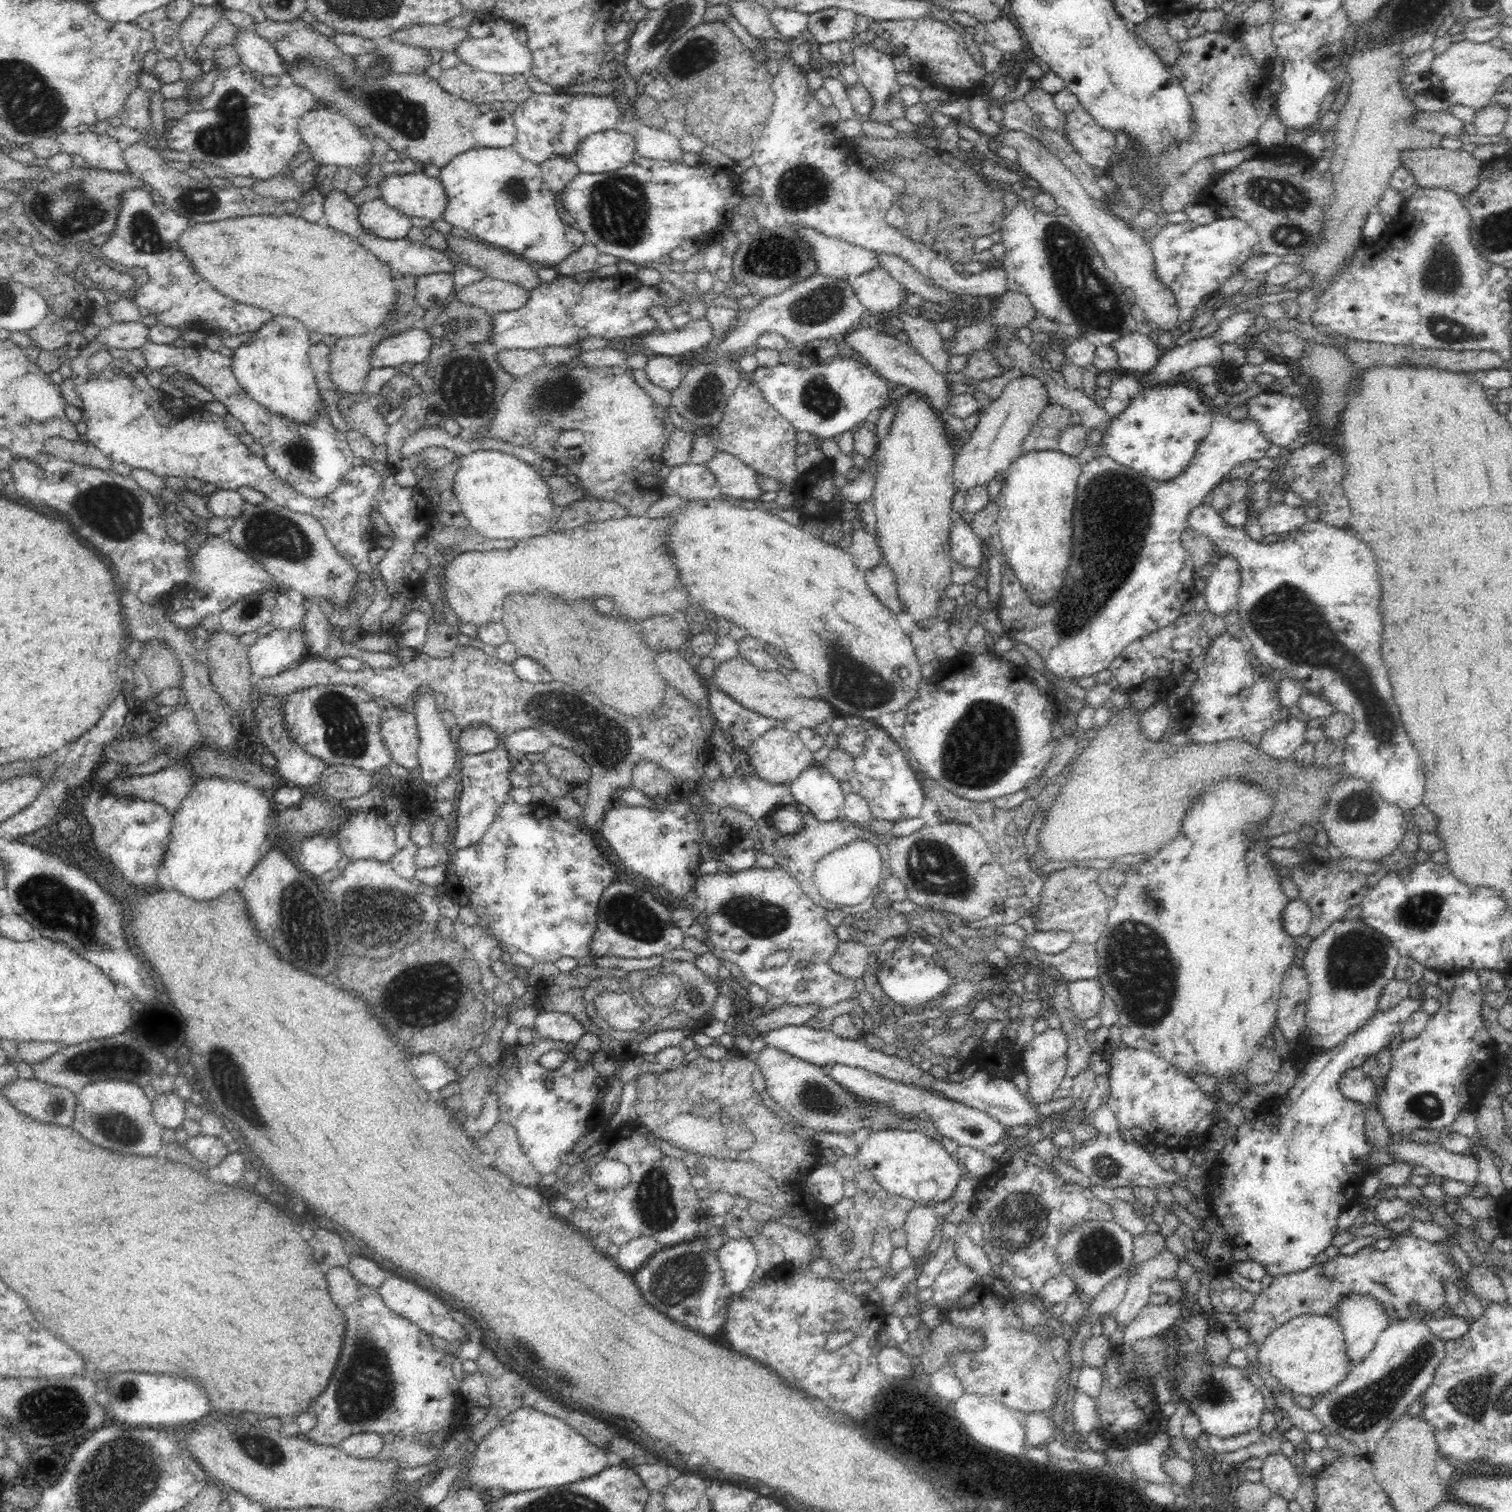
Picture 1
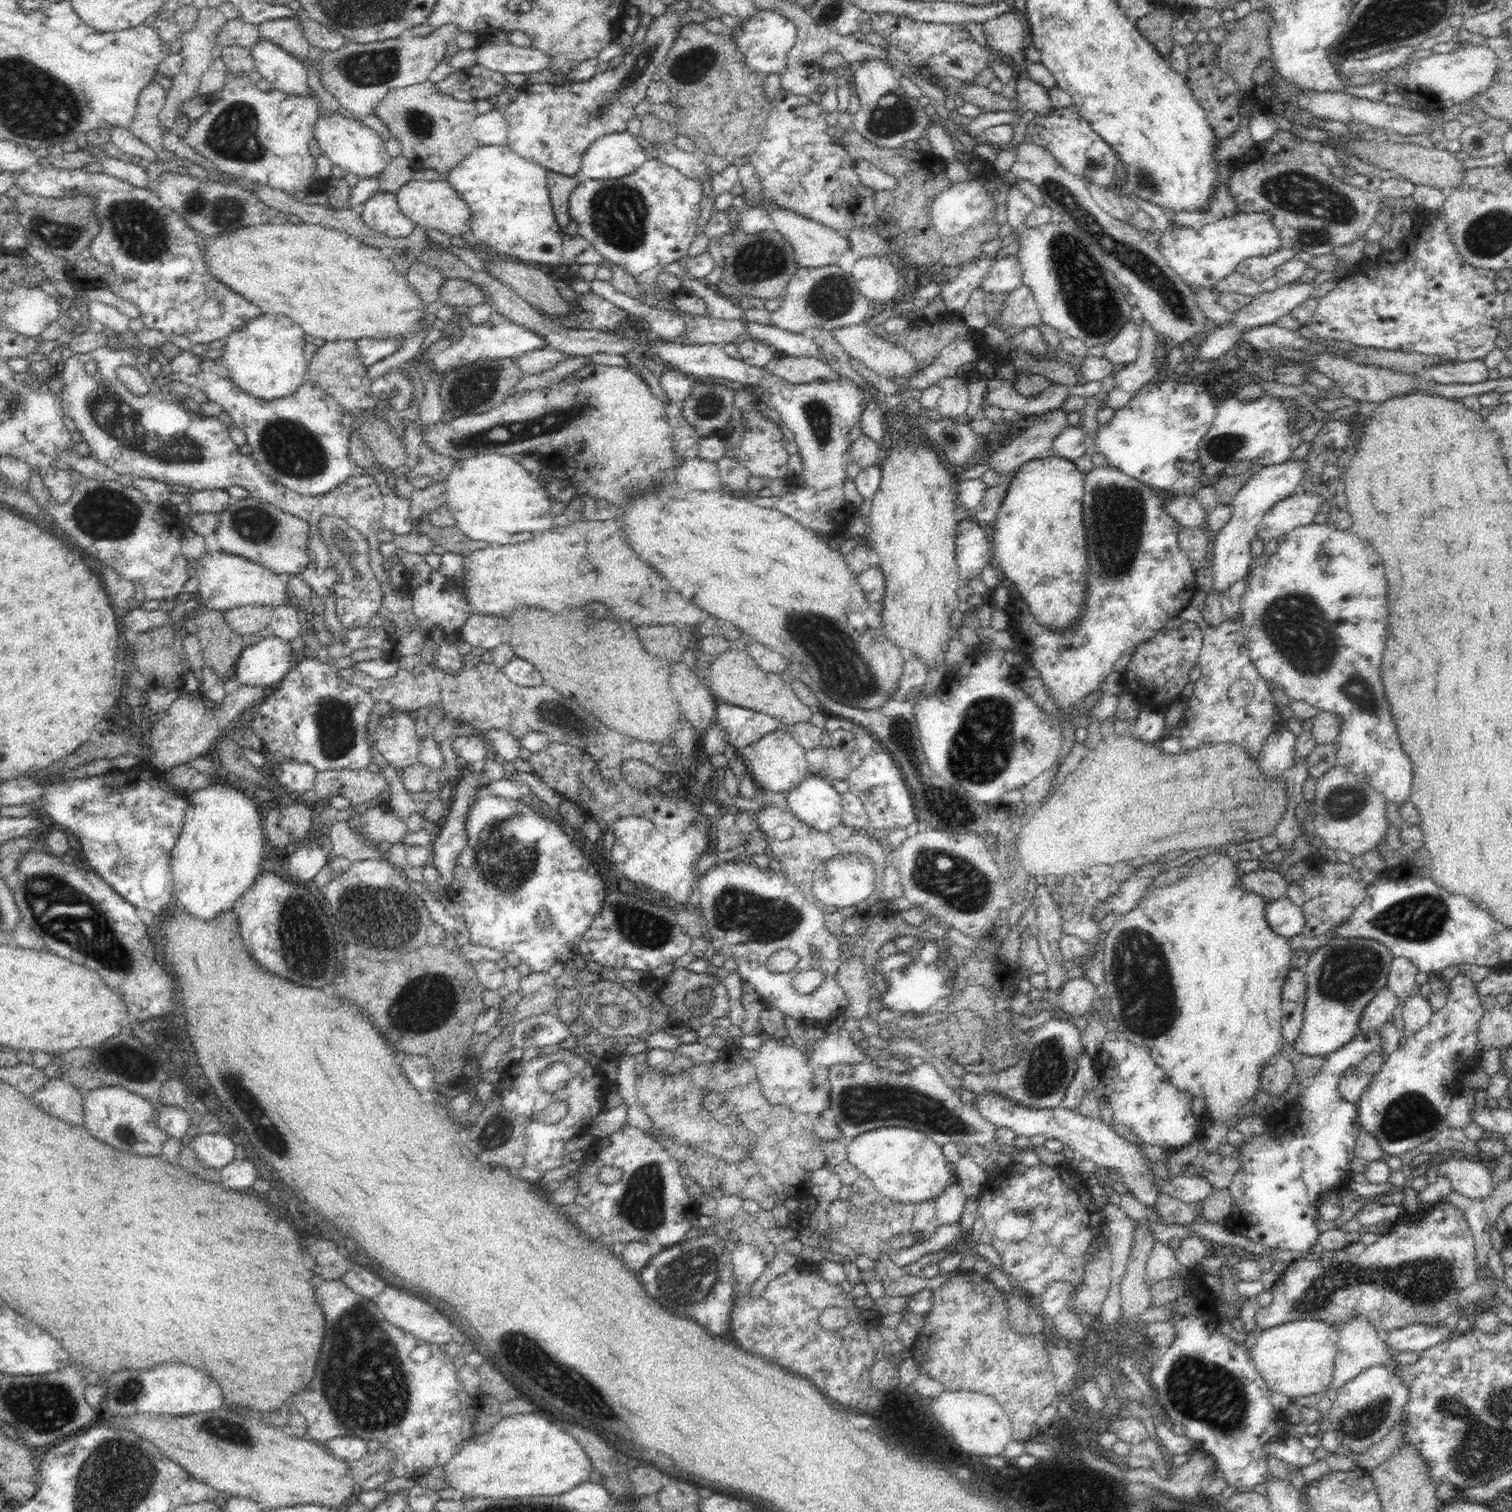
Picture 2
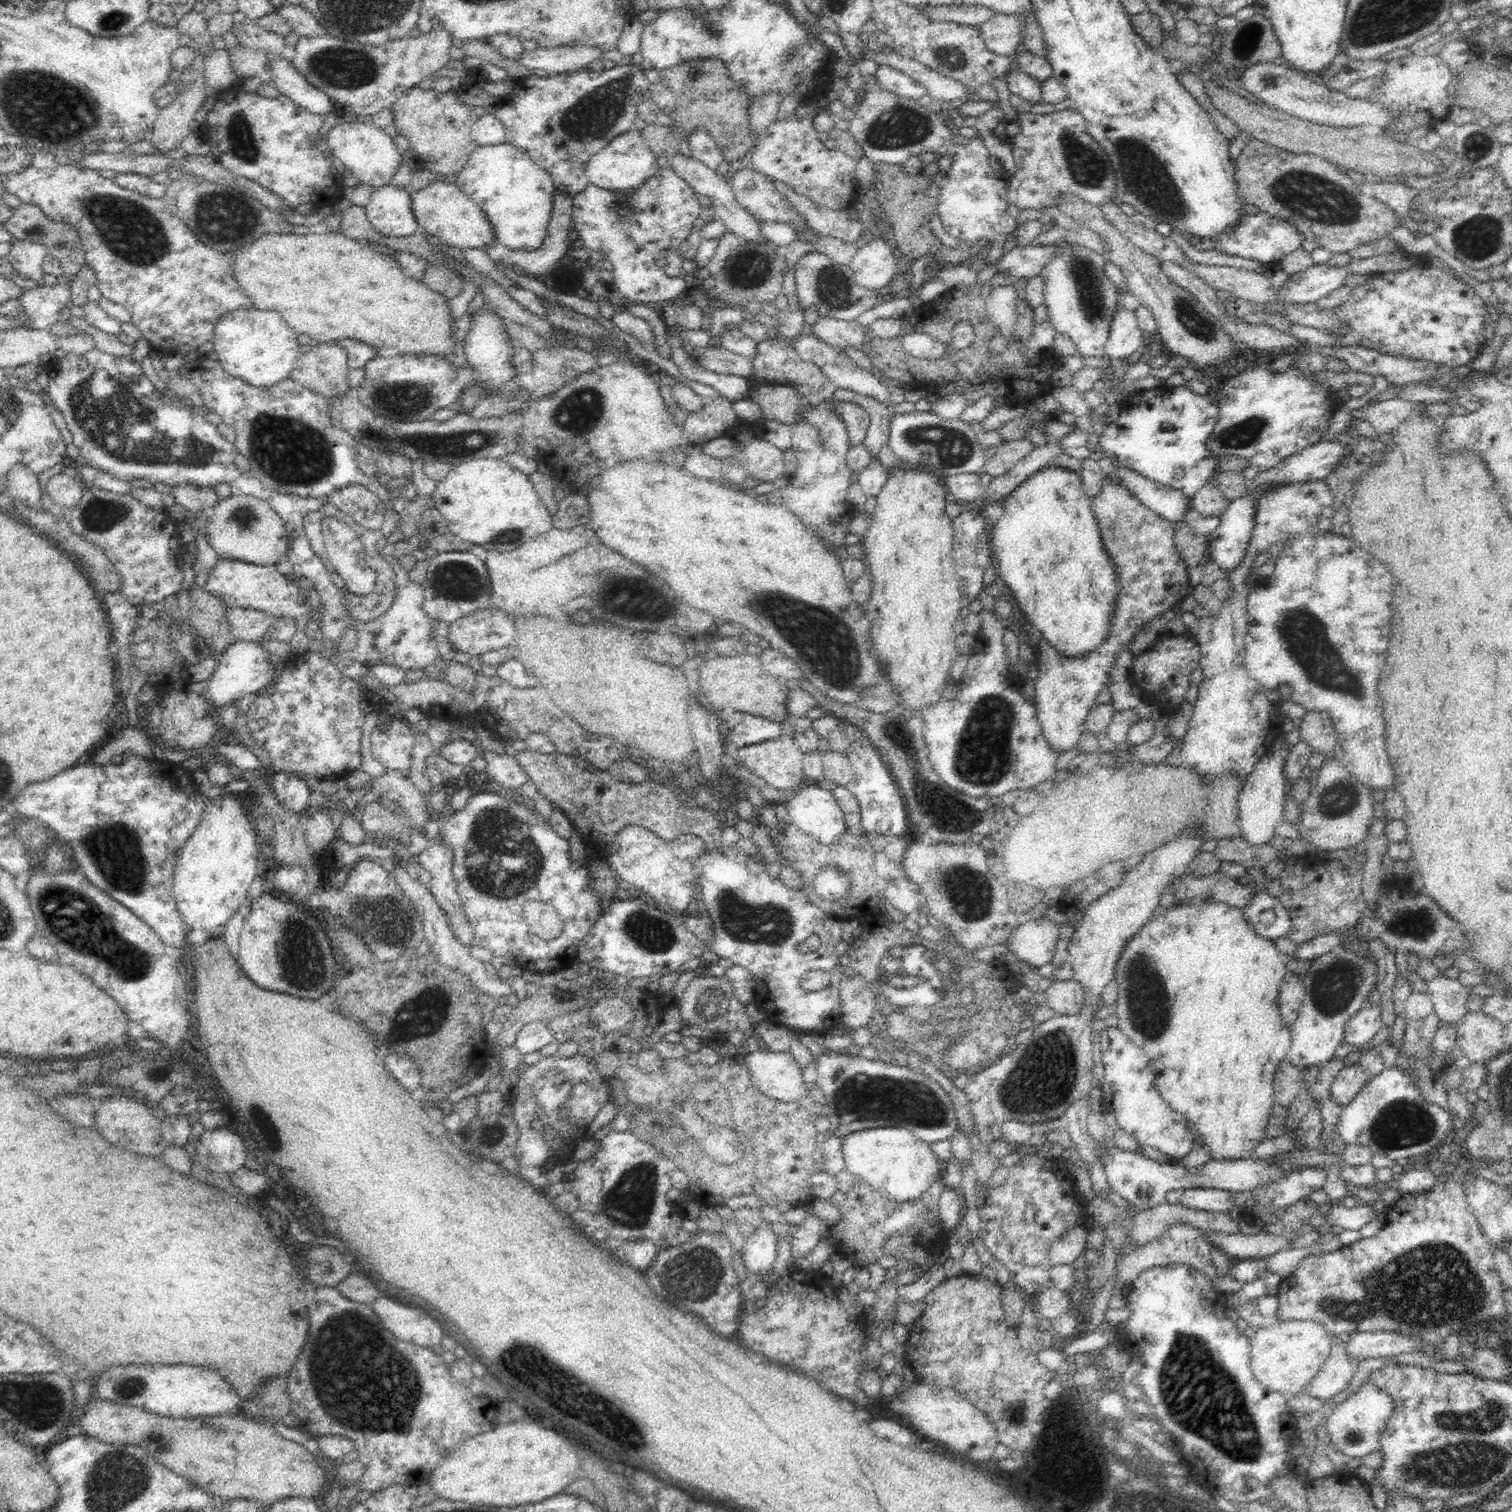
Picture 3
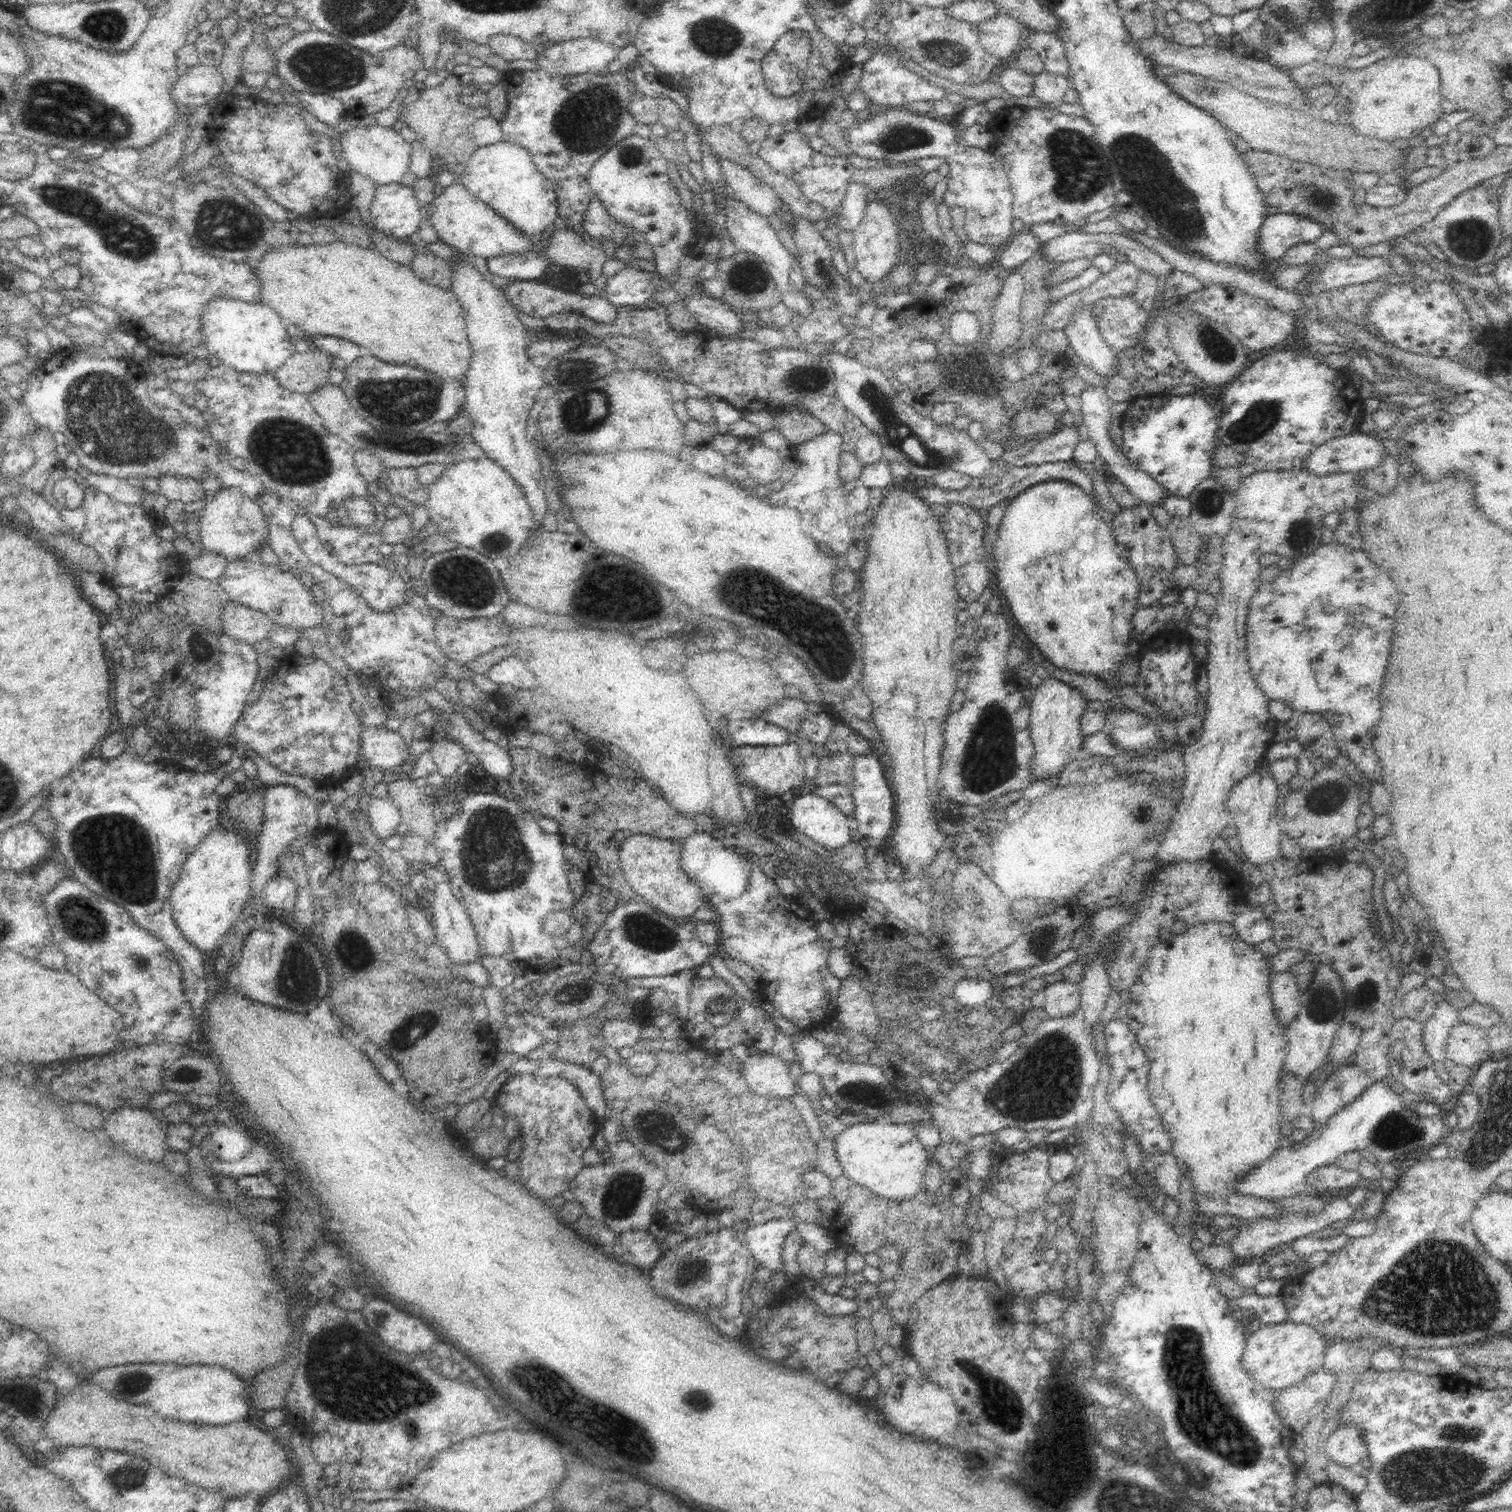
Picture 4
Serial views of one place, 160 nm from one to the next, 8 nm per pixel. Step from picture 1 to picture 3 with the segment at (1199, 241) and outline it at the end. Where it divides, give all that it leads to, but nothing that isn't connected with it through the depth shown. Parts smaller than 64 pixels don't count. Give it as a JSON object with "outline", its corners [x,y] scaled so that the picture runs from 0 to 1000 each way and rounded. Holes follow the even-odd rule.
{"outline":[[[833,140],[829,142],[824,142],[817,149],[812,151],[810,155],[803,157],[803,166],[812,169],[819,169],[831,173],[841,173],[847,172],[862,161],[861,155],[853,147],[848,146],[844,142]]]}

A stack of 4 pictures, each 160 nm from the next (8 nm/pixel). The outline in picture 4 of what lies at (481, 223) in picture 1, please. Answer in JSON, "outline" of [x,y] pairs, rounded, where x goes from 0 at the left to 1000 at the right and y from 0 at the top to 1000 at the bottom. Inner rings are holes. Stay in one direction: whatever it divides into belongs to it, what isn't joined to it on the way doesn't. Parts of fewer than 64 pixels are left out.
{"outline":[[[329,94],[317,97],[305,116],[305,121],[312,130],[324,136],[327,140],[349,156],[358,154],[364,148],[370,146],[366,121],[354,111],[351,101],[341,95]]]}

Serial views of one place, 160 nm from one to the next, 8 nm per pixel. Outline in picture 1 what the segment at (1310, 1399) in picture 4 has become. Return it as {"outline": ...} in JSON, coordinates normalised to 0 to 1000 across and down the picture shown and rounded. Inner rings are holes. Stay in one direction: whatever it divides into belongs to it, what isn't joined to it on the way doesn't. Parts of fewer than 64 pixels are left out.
{"outline":[[[894,856],[888,859],[884,870],[888,879],[890,896],[895,903],[907,895],[913,882],[921,874],[911,860],[905,856]]]}

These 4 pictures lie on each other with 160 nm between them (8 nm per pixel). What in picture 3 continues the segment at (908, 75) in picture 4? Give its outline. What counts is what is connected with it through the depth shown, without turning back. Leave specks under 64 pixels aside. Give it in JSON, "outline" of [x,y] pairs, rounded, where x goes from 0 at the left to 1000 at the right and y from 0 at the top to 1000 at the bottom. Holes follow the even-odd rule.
{"outline":[[[581,44],[579,52],[580,52],[580,55],[586,60],[603,67],[608,67],[610,63],[613,62],[610,56],[589,44]]]}

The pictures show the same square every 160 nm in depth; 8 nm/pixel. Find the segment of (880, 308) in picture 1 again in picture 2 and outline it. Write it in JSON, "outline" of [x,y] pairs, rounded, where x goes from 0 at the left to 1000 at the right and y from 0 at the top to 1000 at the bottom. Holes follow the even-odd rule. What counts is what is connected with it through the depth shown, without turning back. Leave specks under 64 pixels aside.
{"outline":[[[569,170],[563,178],[567,192],[575,200],[590,200],[595,190],[595,180],[586,170]]]}

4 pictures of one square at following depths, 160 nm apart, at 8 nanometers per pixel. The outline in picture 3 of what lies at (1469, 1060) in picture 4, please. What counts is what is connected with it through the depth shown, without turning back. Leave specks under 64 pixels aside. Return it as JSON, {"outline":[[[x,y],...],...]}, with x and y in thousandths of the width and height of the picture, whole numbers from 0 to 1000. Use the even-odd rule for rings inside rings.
{"outline":[[[977,666],[969,669],[962,681],[963,692],[974,703],[984,702],[998,693],[995,688],[995,679],[994,676],[988,675]]]}

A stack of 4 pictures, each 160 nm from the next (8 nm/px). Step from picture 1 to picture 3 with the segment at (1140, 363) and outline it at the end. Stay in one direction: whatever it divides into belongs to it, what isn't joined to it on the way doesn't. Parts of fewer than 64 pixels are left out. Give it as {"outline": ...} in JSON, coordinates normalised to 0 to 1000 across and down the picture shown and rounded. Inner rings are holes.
{"outline":[[[739,202],[734,214],[734,221],[731,228],[731,235],[735,238],[747,238],[757,230],[757,224],[751,206]]]}

